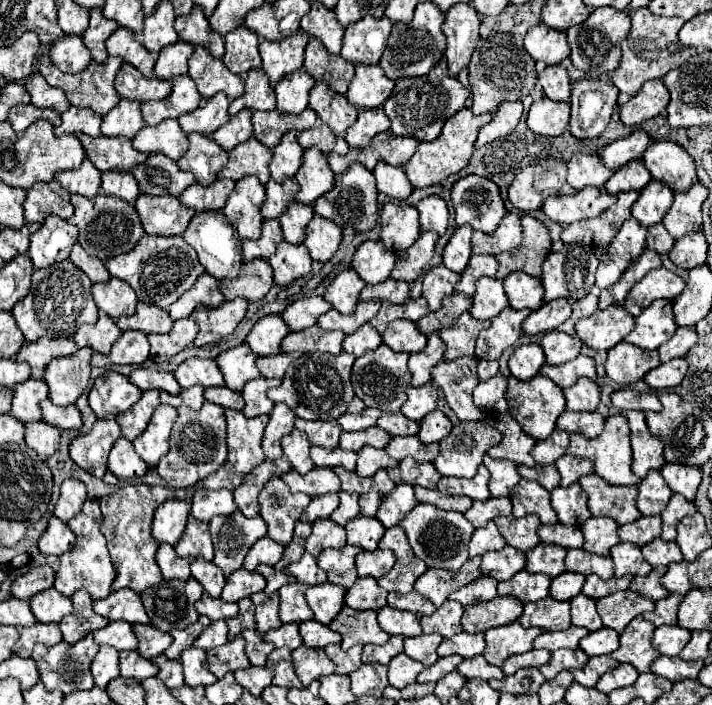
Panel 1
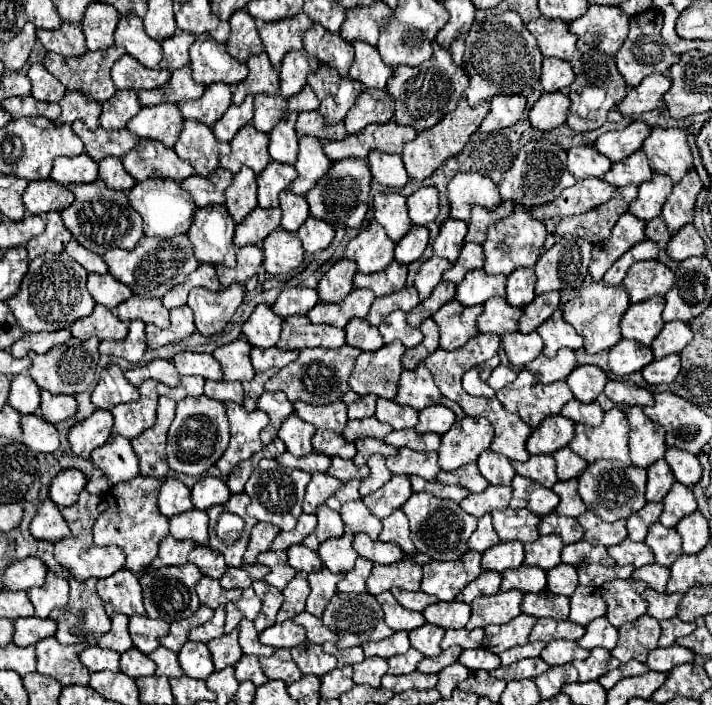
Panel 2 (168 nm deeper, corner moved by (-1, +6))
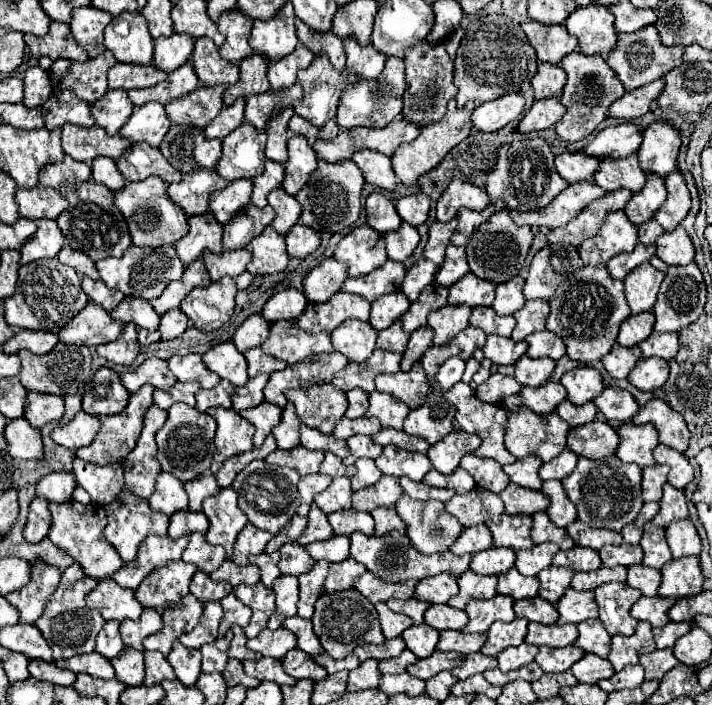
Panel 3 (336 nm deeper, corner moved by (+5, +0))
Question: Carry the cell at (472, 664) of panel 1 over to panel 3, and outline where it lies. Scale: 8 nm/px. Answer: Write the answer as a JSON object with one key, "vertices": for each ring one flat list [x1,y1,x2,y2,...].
{"vertices":[[472,653,470,657,464,659,464,663,460,667,456,667,452,671,452,675,456,679,466,679,466,677,472,677,476,673,484,673,488,669,494,669,496,667,496,659,494,657,486,657,482,653]]}

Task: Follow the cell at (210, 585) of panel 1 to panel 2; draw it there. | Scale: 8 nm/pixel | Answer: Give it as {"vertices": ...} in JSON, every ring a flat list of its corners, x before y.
{"vertices":[[196,545,192,549,192,553,188,555,188,561,192,561,194,565,200,567,200,571,212,579,218,579,224,575,226,571,226,563,224,563,224,557,220,553,216,553,214,549,210,547,204,547,204,545]]}

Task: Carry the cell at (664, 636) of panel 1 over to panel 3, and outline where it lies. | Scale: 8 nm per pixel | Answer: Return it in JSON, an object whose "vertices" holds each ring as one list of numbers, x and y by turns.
{"vertices":[[670,621,666,627,654,629,654,639,656,639,656,647,664,649,664,647,672,647,676,643,678,637,686,635,692,629,690,623,674,623]]}

